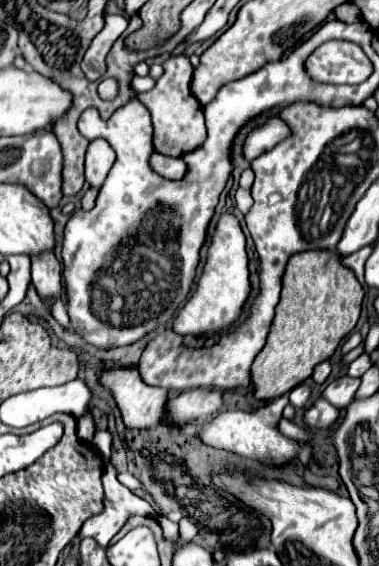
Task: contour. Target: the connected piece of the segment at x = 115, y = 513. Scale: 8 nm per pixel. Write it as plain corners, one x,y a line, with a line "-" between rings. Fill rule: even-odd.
103,481
103,491
105,491
103,499
109,499
109,501
105,503
103,513
93,515
91,519
87,519
83,523
83,527
79,531
81,537
91,537
99,545
107,547
111,537
125,525
125,521
131,515
141,513
141,515
157,517
155,509
147,501
133,495
119,481

